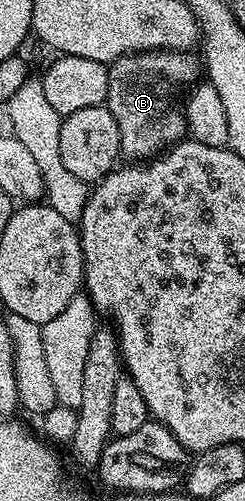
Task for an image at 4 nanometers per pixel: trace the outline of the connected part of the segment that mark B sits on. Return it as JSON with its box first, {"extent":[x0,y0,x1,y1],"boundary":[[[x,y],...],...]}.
{"extent":[107,50,199,159],"boundary":[[[142,50],[116,58],[109,66],[107,105],[119,124],[119,144],[126,159],[152,159],[186,137],[185,115],[179,103],[187,88],[198,81],[199,62],[193,56],[184,50]]]}

